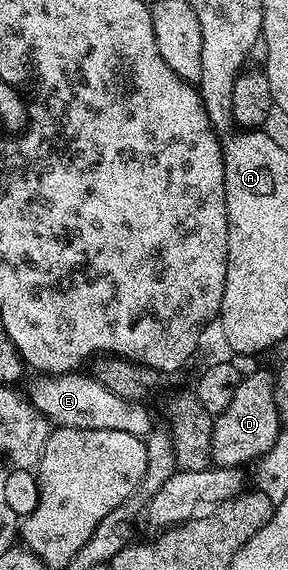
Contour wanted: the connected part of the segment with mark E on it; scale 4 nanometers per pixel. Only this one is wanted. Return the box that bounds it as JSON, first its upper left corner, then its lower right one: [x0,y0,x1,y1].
[25,372,153,439]

